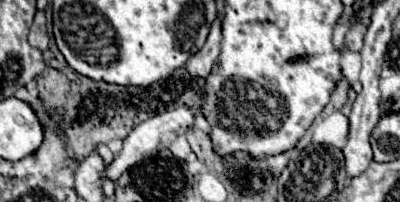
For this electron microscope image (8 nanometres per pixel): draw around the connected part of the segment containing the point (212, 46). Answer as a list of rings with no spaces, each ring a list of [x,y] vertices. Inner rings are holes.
[[[217,18],[213,22],[213,28],[211,28],[211,36],[209,36],[209,42],[205,44],[203,50],[199,50],[193,58],[189,58],[189,62],[185,64],[189,76],[193,78],[205,78],[213,66],[213,62],[217,60],[217,54],[219,54],[219,40],[221,40],[221,20]]]

